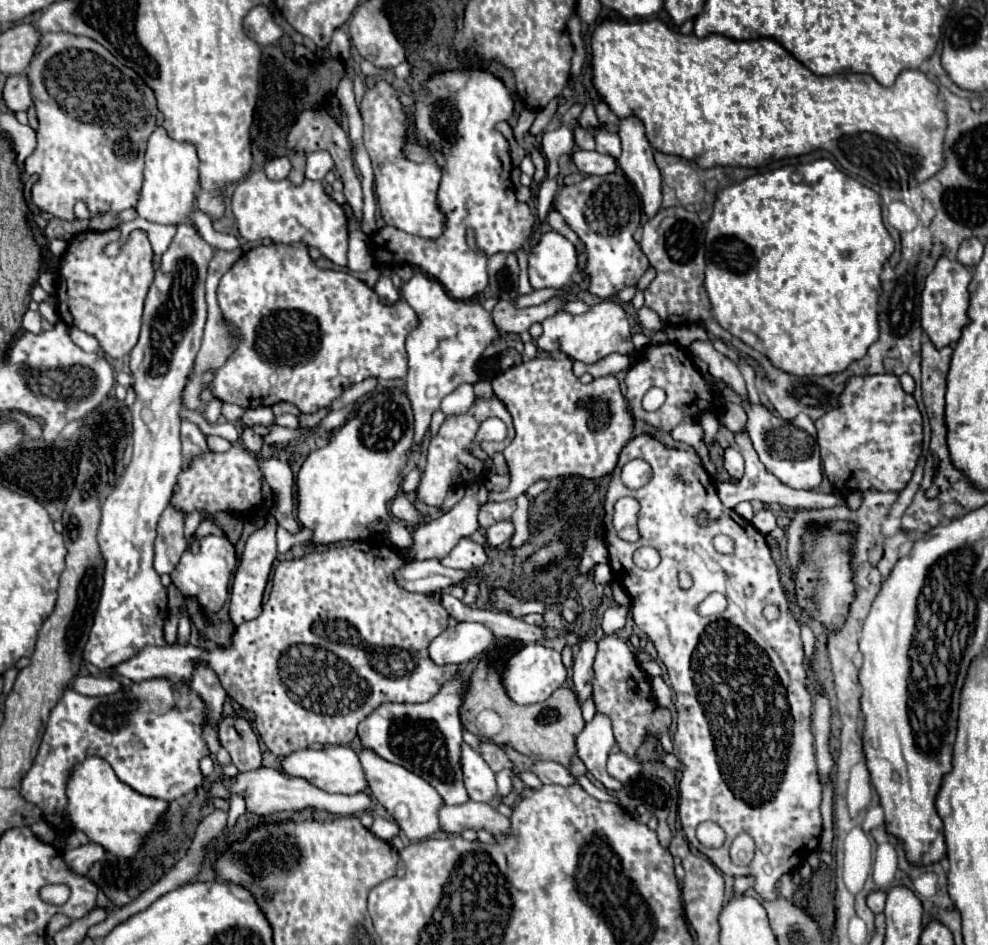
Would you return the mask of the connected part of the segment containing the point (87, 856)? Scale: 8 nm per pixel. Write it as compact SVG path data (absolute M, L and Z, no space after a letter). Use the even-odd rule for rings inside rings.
M88 843L82 845L78 849L64 849L62 851L62 859L66 863L66 867L76 873L76 875L86 875L86 871L92 867L92 863L100 861L104 857L104 849L96 843Z

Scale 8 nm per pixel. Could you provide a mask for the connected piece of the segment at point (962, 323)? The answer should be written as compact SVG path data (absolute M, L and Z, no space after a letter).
M940 257L932 273L926 277L924 291L922 291L922 329L928 333L930 341L936 347L952 345L960 339L962 329L968 325L968 305L970 305L970 293L968 283L972 279L972 273L968 267L964 267L960 261L952 261L948 257Z

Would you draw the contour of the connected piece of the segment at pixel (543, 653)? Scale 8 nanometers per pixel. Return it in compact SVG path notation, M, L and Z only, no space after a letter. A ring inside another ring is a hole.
M540 643L522 645L522 649L518 649L506 661L506 667L500 671L500 675L502 675L502 685L506 689L506 695L518 705L532 705L532 703L544 701L552 695L552 691L562 687L566 681L566 669L562 665L560 653Z

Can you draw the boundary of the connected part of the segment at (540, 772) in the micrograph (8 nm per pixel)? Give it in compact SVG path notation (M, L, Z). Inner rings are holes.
M536 761L534 763L534 773L542 779L542 783L546 785L562 785L562 787L568 787L568 785L574 785L578 783L574 775L570 775L570 771L560 765L560 763L554 763L554 761Z

